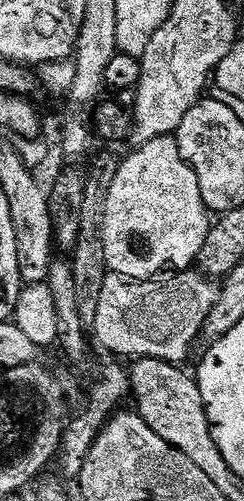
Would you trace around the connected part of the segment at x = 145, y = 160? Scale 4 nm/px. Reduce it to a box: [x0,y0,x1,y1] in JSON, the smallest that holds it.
[102,136,211,282]

